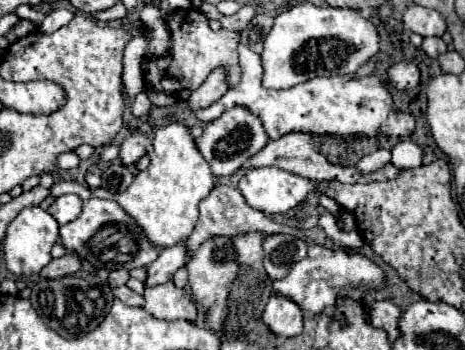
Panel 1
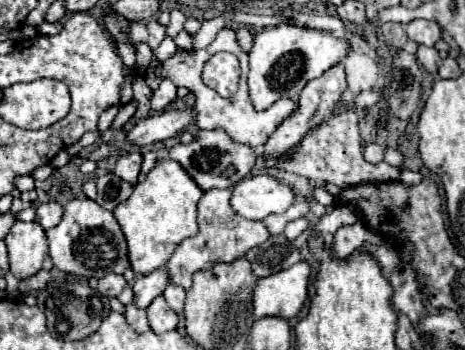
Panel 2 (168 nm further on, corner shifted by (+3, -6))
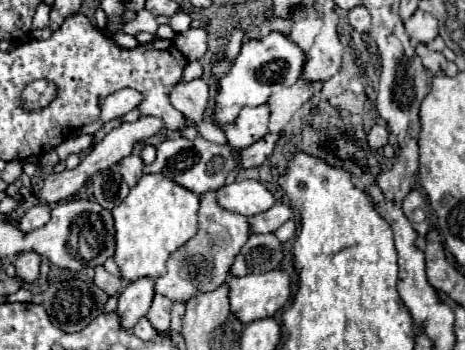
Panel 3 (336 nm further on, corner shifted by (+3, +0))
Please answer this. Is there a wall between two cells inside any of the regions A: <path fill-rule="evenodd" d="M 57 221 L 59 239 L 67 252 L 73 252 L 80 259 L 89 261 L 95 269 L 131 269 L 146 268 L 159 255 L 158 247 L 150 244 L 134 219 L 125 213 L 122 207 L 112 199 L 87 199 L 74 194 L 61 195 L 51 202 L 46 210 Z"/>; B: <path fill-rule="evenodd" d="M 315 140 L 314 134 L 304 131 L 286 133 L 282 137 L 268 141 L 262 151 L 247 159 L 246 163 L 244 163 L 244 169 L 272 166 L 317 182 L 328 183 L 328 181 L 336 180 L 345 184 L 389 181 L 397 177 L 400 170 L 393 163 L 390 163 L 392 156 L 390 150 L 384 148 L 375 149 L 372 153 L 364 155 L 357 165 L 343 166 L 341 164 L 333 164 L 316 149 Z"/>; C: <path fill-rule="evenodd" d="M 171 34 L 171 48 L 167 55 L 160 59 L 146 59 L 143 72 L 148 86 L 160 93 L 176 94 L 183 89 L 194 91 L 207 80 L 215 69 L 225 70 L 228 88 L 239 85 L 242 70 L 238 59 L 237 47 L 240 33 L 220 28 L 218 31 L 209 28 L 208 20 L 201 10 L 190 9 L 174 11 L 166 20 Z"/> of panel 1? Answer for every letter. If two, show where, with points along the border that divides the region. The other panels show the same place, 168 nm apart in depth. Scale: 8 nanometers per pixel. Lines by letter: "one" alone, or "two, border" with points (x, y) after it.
A: two, border (83, 200), (80, 213), (73, 220), (60, 226)
B: two, border (389, 162), (368, 173), (362, 173), (356, 165)
C: one

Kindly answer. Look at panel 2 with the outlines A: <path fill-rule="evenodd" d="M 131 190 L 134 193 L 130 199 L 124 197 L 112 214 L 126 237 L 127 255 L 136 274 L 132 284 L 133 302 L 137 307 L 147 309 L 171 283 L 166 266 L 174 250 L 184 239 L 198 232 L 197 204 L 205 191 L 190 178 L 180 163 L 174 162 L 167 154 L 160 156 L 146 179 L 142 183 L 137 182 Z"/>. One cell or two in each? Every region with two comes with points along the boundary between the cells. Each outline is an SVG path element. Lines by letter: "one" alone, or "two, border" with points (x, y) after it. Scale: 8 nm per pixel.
A: two, border (165, 267), (159, 266), (148, 273), (136, 275)

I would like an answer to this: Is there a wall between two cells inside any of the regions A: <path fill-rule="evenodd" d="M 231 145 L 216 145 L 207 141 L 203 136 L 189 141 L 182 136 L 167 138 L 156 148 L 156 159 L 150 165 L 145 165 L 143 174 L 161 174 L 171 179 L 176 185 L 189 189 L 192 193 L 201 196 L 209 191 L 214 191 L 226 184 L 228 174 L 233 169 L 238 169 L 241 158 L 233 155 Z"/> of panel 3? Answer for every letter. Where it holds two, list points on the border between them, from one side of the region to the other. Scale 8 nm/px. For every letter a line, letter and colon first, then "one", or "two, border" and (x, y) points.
A: one

